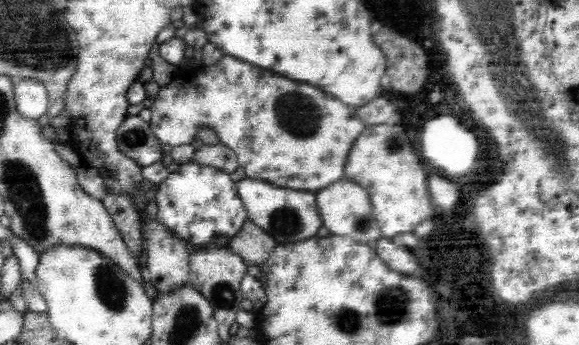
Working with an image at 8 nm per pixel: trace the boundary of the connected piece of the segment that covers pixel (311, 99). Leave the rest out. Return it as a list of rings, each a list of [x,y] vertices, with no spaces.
[[[223,55],[219,62],[214,65],[204,65],[197,68],[179,68],[174,72],[171,81],[165,86],[160,87],[157,96],[153,99],[153,104],[150,107],[150,119],[148,120],[149,126],[156,134],[157,140],[161,144],[169,144],[169,146],[181,146],[181,144],[197,144],[197,132],[206,126],[210,128],[217,136],[222,144],[228,146],[235,152],[238,158],[239,171],[243,176],[249,178],[253,177],[255,180],[262,180],[273,184],[279,188],[286,188],[289,190],[302,190],[315,192],[332,185],[334,182],[341,180],[344,177],[344,166],[347,162],[351,147],[356,138],[361,134],[364,129],[363,122],[360,121],[358,114],[355,114],[355,108],[346,105],[333,95],[319,90],[310,84],[303,84],[302,82],[295,82],[294,80],[287,80],[278,74],[273,74],[273,71],[261,69],[258,66],[250,65],[249,62],[242,61],[241,59]]]

